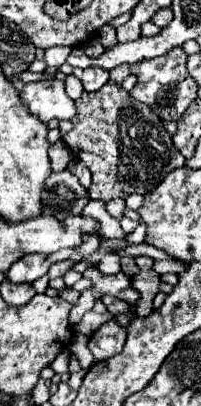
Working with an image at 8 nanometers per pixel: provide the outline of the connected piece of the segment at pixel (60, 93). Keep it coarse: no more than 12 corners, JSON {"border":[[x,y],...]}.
{"border":[[27,83],[21,99],[45,125],[75,115],[65,83]]}

